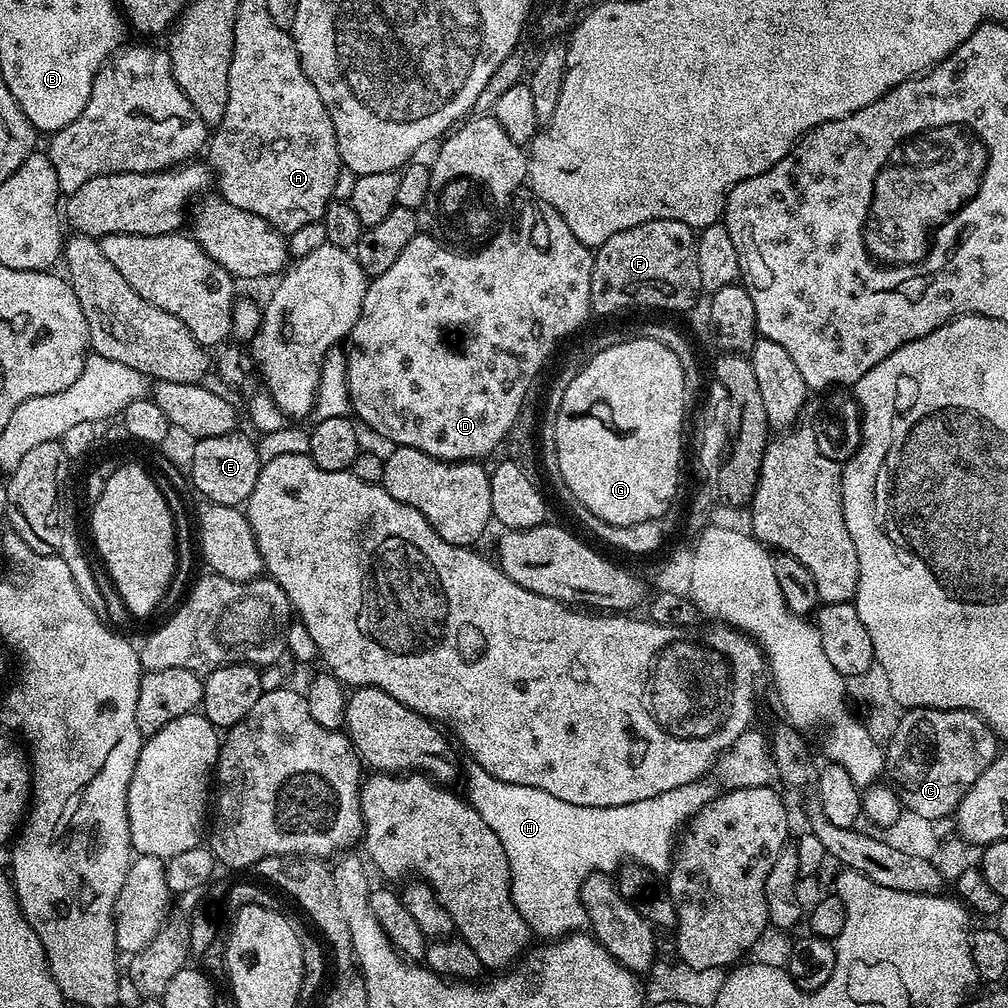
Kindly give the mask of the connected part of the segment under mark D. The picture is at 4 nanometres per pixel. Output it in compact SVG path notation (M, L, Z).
M529 198L518 204L515 205L506 226L501 227L487 241L489 244L481 252L472 252L467 256L464 253L467 251L457 250L441 242L435 235L432 237L417 234L410 238L410 242L406 242L402 254L398 254L398 259L392 263L390 270L386 270L386 274L378 274L369 279L366 298L362 302L362 314L358 314L358 322L354 322L351 337L347 341L348 397L352 400L351 411L354 416L356 412L355 419L361 425L364 423L366 427L373 428L378 435L393 440L391 442L393 445L422 450L434 458L449 462L483 461L485 459L483 456L490 455L496 447L499 449L505 443L508 432L518 418L518 410L529 399L528 387L531 386L532 379L539 374L540 367L547 362L548 355L556 348L556 343L563 336L570 335L575 328L582 327L584 319L590 316L593 249L578 242L578 238L574 238L570 226L566 226L562 214L558 214L554 206L535 198Z

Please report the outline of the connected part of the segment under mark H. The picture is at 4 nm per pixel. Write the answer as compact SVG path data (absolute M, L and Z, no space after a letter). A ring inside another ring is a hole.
M468 762L465 768L463 765L462 776L468 779L468 803L474 810L478 810L478 814L482 814L482 822L486 822L486 826L498 834L498 842L502 842L502 850L506 850L506 862L510 862L514 906L528 923L529 929L535 935L537 932L544 936L540 938L576 934L587 925L588 915L580 900L580 887L592 873L615 873L629 858L653 870L659 869L659 864L667 865L674 848L674 833L718 795L718 788L698 779L693 784L666 790L658 794L658 798L642 798L642 802L630 802L617 808L591 808L562 802L562 798L554 798L554 794L534 786L502 782L474 762Z

